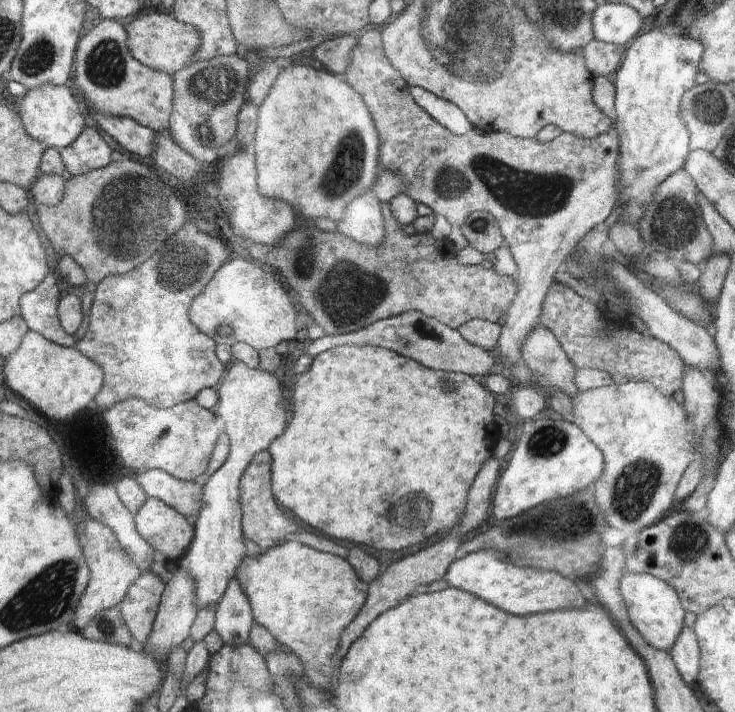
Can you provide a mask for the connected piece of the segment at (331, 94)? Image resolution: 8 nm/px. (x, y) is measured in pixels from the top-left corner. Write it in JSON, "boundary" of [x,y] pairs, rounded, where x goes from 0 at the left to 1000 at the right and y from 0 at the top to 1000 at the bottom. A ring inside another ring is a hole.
{"boundary":[[[385,88],[370,118],[365,138],[354,146],[351,180],[343,202],[348,228],[354,228],[352,267],[363,278],[376,278],[401,289],[414,310],[452,306],[463,312],[471,303],[471,289],[495,272],[514,250],[517,239],[517,194],[514,173],[506,166],[494,133],[452,101],[426,93]]]}

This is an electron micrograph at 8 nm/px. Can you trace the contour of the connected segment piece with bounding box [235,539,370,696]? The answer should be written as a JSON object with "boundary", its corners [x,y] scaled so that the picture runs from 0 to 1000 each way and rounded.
{"boundary":[[[404,757],[343,787],[332,782],[320,810],[341,843],[347,875],[369,886],[380,906],[405,921],[422,963],[449,978],[449,966],[454,966],[449,961],[452,924],[461,916],[468,885],[499,846],[501,820],[487,812],[472,785],[433,774]]]}

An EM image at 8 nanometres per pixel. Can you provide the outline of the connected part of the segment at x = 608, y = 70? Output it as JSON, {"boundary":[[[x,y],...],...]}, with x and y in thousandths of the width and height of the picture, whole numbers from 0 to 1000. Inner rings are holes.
{"boundary":[[[808,55],[793,69],[800,98],[812,108],[833,110],[844,93],[852,67]]]}

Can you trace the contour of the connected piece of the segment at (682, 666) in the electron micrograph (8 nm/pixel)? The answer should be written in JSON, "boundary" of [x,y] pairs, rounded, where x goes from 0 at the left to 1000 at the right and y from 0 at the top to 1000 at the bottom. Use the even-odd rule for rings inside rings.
{"boundary":[[[936,879],[929,882],[918,906],[912,913],[920,935],[931,954],[948,961],[950,938],[952,938],[952,909],[943,886]]]}

